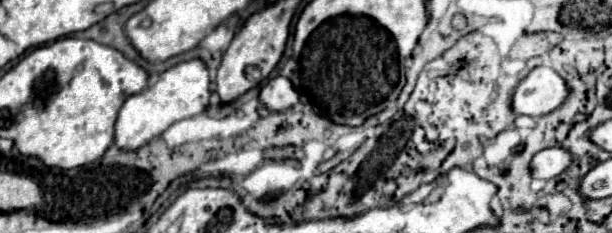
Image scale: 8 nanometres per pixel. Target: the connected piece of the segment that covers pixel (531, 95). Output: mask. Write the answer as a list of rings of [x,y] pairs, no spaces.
[[[539,66],[515,88],[513,110],[517,114],[527,114],[541,118],[557,110],[569,96],[569,86],[565,80],[549,66]]]

